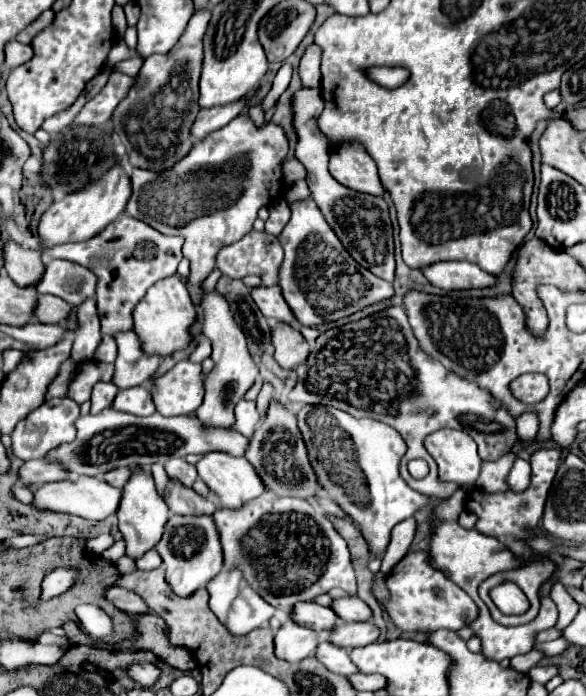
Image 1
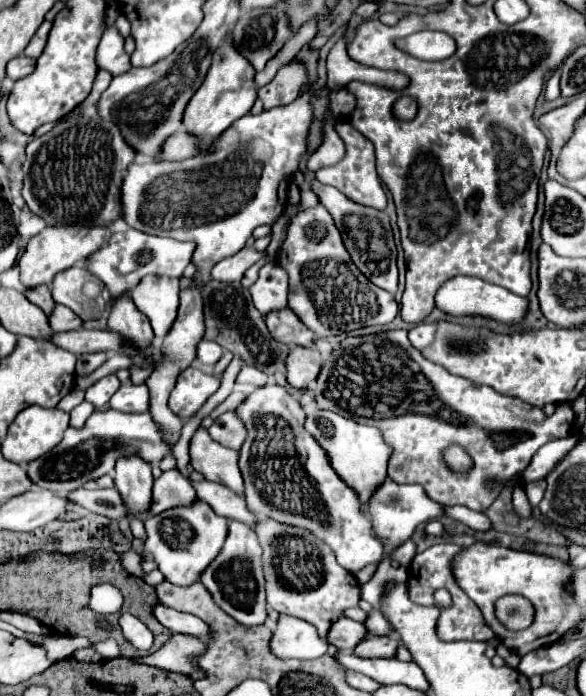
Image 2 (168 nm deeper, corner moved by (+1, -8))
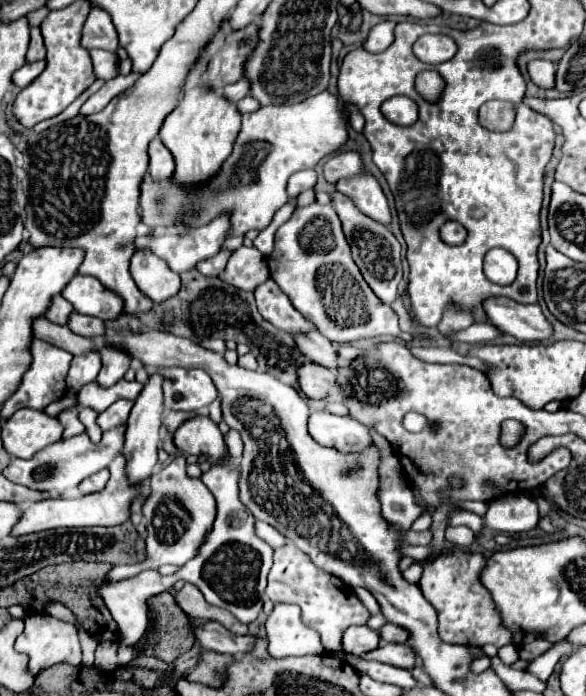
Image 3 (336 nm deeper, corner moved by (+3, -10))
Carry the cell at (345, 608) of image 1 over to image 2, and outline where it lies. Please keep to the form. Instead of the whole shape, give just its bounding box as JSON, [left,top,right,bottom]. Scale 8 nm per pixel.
[365,610,391,636]

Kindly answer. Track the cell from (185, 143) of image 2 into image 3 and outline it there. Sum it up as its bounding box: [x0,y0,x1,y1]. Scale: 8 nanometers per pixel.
[149,138,173,182]

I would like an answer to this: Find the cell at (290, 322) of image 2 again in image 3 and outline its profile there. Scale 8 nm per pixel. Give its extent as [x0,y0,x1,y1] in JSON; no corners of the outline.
[295,334,337,368]

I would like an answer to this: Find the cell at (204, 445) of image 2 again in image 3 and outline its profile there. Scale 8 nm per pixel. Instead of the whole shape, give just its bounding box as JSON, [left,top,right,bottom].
[173,414,227,462]

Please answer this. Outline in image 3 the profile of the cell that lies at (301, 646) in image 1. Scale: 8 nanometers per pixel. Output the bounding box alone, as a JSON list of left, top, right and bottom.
[267,604,323,658]

